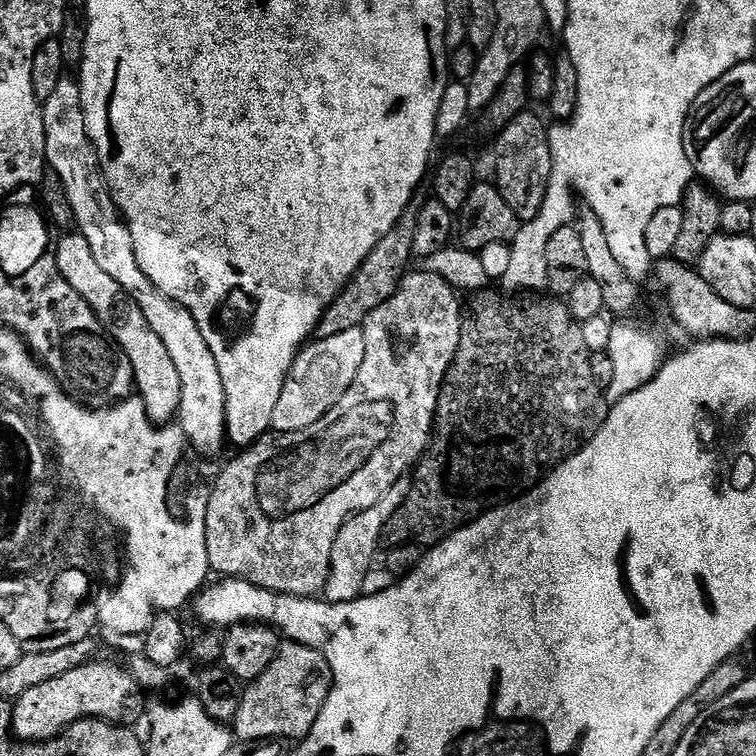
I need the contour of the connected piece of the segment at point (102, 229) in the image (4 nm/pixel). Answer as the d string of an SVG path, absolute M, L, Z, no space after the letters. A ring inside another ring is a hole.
M71 78L60 80L54 94L43 100L42 107L46 126L46 164L58 174L66 190L66 198L70 198L75 227L90 244L90 251L98 266L102 266L102 271L110 274L110 278L114 278L114 282L126 290L138 310L142 310L146 322L150 322L150 330L162 338L166 354L170 354L174 361L182 382L178 427L183 430L191 451L193 448L200 456L218 455L226 448L228 434L226 392L222 386L222 374L218 374L218 362L214 362L214 354L210 354L210 346L206 346L206 338L202 338L202 330L198 330L198 322L194 322L192 312L166 298L166 294L162 294L162 290L158 290L158 286L154 286L154 282L142 274L142 266L138 266L130 230L124 225L120 211L112 201L112 193L100 170L100 159L96 157L96 147L88 137L79 83Z

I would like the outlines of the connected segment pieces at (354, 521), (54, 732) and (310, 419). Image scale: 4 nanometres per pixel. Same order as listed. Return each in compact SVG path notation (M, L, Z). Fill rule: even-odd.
M407 479L398 481L394 487L386 490L386 494L382 494L382 498L373 508L362 510L358 515L350 517L342 526L342 530L338 530L338 538L334 538L334 554L330 554L330 574L322 593L323 599L329 604L357 600L362 594L366 574L377 563L386 522L390 522L390 518L394 518L394 514L402 506L408 493L408 486Z
M89 662L78 666L78 670L70 670L62 674L62 678L53 678L51 682L45 682L43 686L34 686L34 690L26 690L12 704L12 734L20 742L39 742L52 740L61 736L75 720L107 720L109 724L121 726L135 725L135 720L141 719L146 708L144 702L145 693L133 678L131 672L123 667L115 668L112 664L96 664Z
M363 327L334 334L334 338L313 339L311 343L301 348L282 386L282 394L274 405L271 431L306 430L306 426L314 426L318 418L326 418L326 414L330 414L338 398L342 398L342 394L350 390L354 378L358 378L358 370L362 370L362 358L366 358Z

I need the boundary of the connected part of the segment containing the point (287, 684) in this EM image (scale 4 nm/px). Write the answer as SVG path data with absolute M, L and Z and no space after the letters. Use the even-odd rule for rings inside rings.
M284 642L276 651L274 662L270 662L261 676L245 688L248 689L239 697L240 705L234 719L235 739L240 742L299 742L310 734L314 722L318 722L318 714L328 703L328 695L332 689L332 671L324 653L317 648Z

